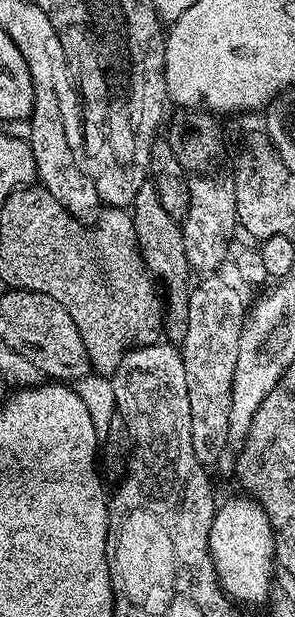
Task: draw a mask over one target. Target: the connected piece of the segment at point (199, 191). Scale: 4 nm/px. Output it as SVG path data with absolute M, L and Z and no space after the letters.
M195 175L189 180L189 211L182 220L185 255L192 270L199 275L211 275L223 265L229 243L237 233L238 217L235 211L234 184L214 181L211 175Z

